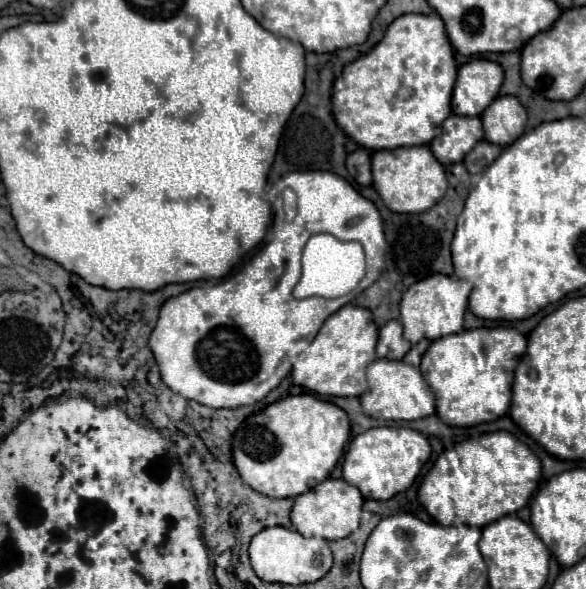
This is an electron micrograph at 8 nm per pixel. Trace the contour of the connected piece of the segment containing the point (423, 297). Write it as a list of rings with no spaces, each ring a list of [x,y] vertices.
[[[433,274],[433,278],[425,278],[413,284],[401,300],[401,322],[405,328],[405,338],[411,344],[417,344],[421,338],[437,340],[449,334],[463,332],[463,316],[467,310],[467,300],[471,294],[471,284],[467,280],[459,280],[455,276]]]

